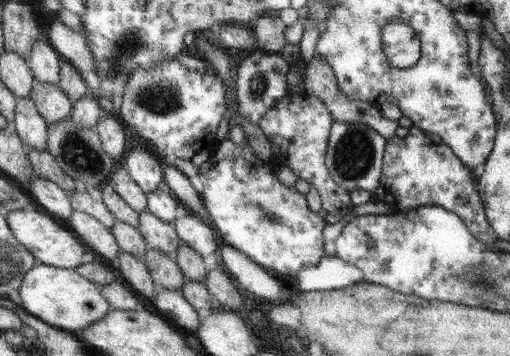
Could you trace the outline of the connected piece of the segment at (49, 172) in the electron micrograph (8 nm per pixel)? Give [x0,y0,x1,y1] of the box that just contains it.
[27,147,77,192]

